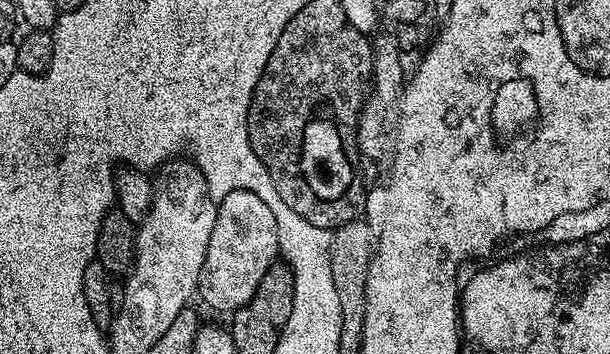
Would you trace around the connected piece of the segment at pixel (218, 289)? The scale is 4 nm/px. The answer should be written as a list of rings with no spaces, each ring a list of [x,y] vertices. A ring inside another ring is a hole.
[[[233,191],[218,203],[216,225],[212,225],[212,241],[204,253],[204,269],[200,273],[197,298],[203,299],[214,311],[238,311],[267,282],[266,274],[280,255],[276,217],[256,193]]]

